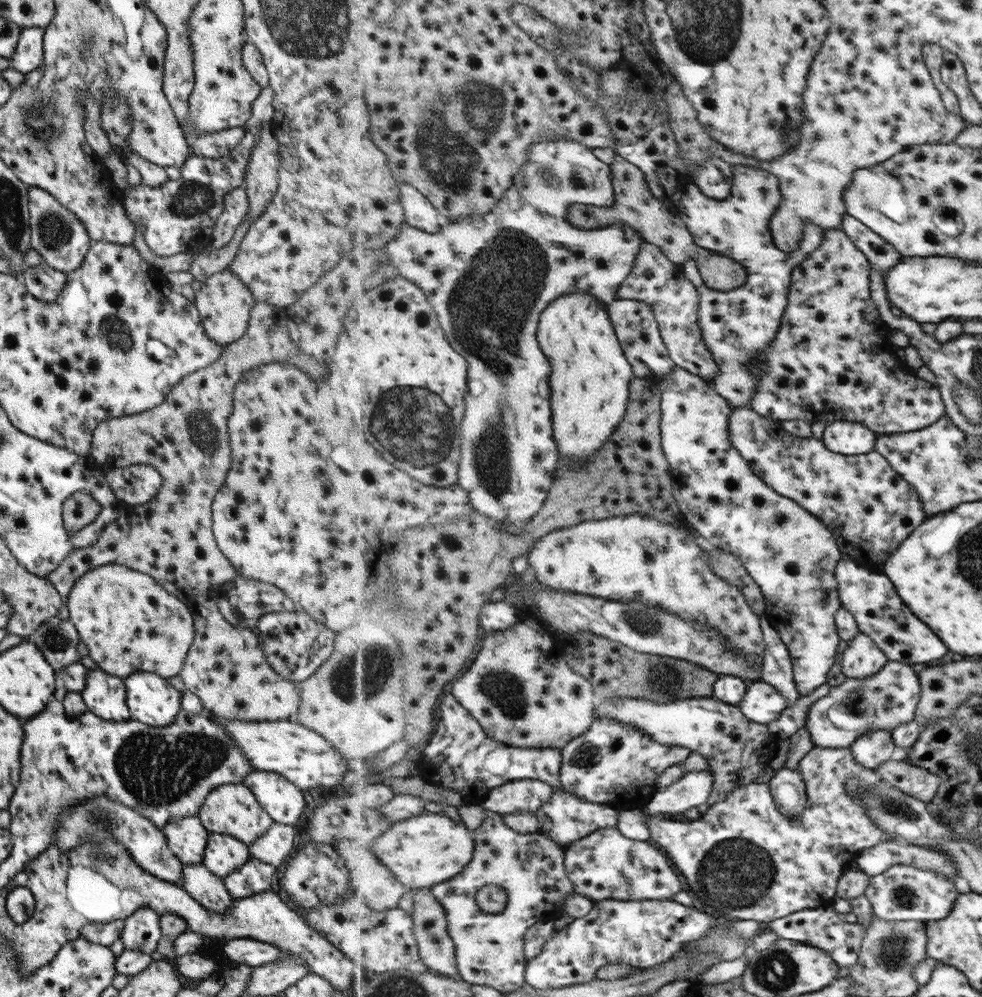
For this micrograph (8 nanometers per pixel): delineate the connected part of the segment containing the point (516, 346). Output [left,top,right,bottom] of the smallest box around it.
[387,136,676,526]

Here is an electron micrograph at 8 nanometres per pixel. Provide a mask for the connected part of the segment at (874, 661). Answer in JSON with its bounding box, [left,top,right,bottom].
[840,632,889,680]

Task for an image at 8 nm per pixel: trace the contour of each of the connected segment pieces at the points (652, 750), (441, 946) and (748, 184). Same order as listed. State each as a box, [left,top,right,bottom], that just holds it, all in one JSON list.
[[559,717,691,810],[411,887,463,981],[671,164,824,408]]

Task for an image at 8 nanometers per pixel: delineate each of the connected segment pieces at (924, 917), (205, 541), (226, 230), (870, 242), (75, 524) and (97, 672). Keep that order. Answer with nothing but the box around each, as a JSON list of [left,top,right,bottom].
[[865,864,960,921],[45,302,303,603],[209,184,249,248],[842,215,903,274],[61,492,99,536],[79,669,130,722]]

